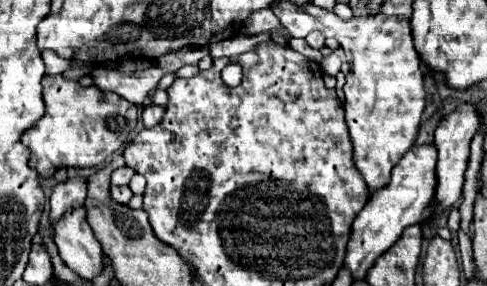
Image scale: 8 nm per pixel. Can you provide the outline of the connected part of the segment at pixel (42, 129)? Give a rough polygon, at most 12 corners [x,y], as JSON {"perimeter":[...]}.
{"perimeter":[[43,77],[31,167],[97,167],[135,135],[117,93]]}

